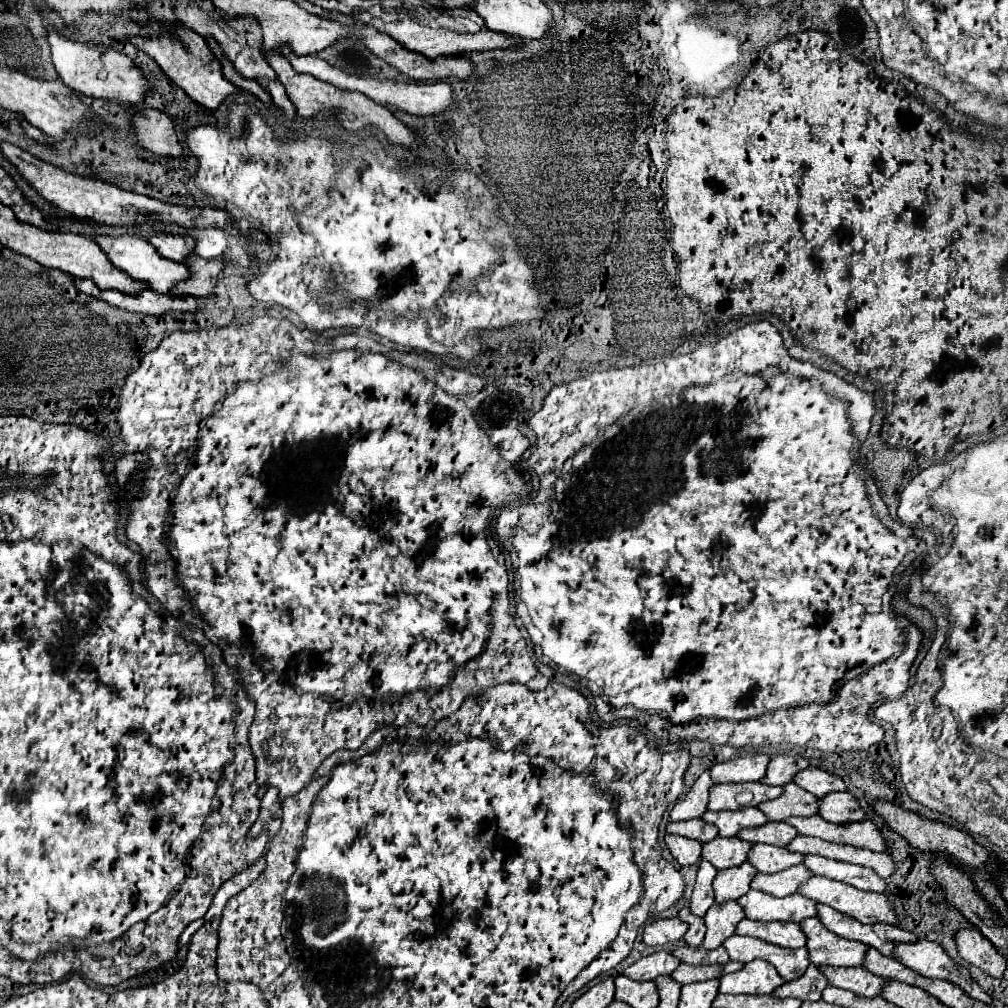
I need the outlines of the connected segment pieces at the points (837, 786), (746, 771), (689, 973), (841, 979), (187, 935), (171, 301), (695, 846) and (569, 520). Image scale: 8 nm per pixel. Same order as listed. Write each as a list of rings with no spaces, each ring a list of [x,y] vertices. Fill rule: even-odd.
[[[807,768],[803,770],[801,774],[797,774],[793,778],[793,782],[801,788],[805,788],[807,792],[811,792],[813,796],[817,798],[823,798],[823,794],[831,794],[831,792],[843,792],[847,790],[845,788],[845,782],[835,776],[835,774],[829,774],[825,770],[819,770],[819,768]]]
[[[757,754],[747,758],[735,758],[731,762],[721,762],[711,768],[711,778],[717,784],[737,784],[737,782],[757,782],[765,776],[769,756]]]
[[[681,962],[679,968],[671,976],[681,984],[691,984],[691,982],[707,980],[707,978],[721,978],[723,974],[737,972],[741,968],[743,968],[741,962],[727,962],[727,964],[717,964],[717,966],[689,966],[687,962]]]
[[[821,966],[819,968],[831,986],[845,988],[857,996],[881,996],[881,990],[887,984],[887,978],[881,978],[877,974],[871,974],[863,966],[859,968],[833,968],[833,966]]]
[[[203,918],[193,920],[193,922],[191,922],[191,924],[189,924],[189,926],[183,930],[183,934],[179,936],[179,944],[177,944],[177,946],[179,946],[179,948],[187,946],[187,944],[189,944],[189,940],[191,940],[191,936],[193,936],[193,934],[195,934],[195,932],[197,932],[201,926],[203,926]]]
[[[75,280],[77,288],[89,296],[107,300],[117,308],[125,308],[129,312],[141,312],[149,316],[161,316],[169,310],[179,312],[197,312],[199,300],[193,296],[175,296],[175,294],[157,294],[155,290],[143,290],[139,296],[121,294],[117,290],[99,290],[93,280]]]
[[[665,836],[665,844],[671,852],[671,856],[681,864],[681,866],[691,866],[697,864],[701,858],[701,842],[683,838],[683,836]]]
[[[759,322],[759,324],[747,324],[747,326],[745,326],[745,328],[739,328],[739,330],[735,330],[735,332],[731,332],[731,334],[729,334],[729,336],[727,336],[727,338],[723,338],[723,340],[721,340],[721,342],[717,342],[717,344],[713,344],[713,346],[701,346],[701,348],[697,348],[697,352],[693,352],[693,354],[689,354],[689,356],[675,356],[675,358],[673,358],[673,356],[669,356],[669,358],[663,358],[663,360],[655,360],[655,362],[653,362],[653,360],[652,360],[652,361],[648,361],[648,360],[645,360],[645,362],[641,362],[641,364],[633,364],[633,366],[629,366],[629,368],[623,368],[623,370],[605,370],[605,372],[593,372],[593,374],[591,374],[591,376],[587,376],[587,378],[577,378],[577,380],[573,380],[573,382],[569,382],[569,384],[563,384],[563,386],[557,386],[557,388],[555,388],[555,390],[551,390],[551,392],[549,392],[549,394],[547,394],[547,400],[543,400],[543,406],[541,406],[541,410],[539,410],[539,412],[535,412],[535,414],[533,414],[533,416],[531,416],[531,418],[529,418],[529,420],[527,420],[527,428],[529,428],[529,430],[533,430],[533,434],[535,434],[535,446],[533,446],[533,450],[531,450],[531,456],[529,456],[529,458],[527,458],[527,468],[529,468],[529,470],[533,470],[533,472],[535,472],[535,474],[537,474],[537,476],[539,476],[539,480],[541,480],[541,482],[553,482],[553,492],[551,492],[551,490],[545,490],[545,488],[541,488],[541,482],[539,482],[539,492],[537,492],[537,496],[535,496],[535,498],[533,498],[533,500],[531,500],[531,502],[529,502],[529,504],[527,504],[527,506],[519,506],[519,508],[511,508],[511,510],[509,510],[509,508],[505,508],[505,510],[503,510],[503,512],[501,512],[501,516],[499,516],[499,520],[497,520],[497,534],[498,534],[498,536],[499,536],[499,540],[500,540],[500,543],[501,543],[501,545],[502,545],[502,546],[503,546],[503,548],[504,548],[504,551],[505,551],[505,552],[507,552],[507,553],[508,553],[508,554],[509,554],[509,558],[510,558],[510,560],[511,560],[511,562],[512,562],[512,563],[513,563],[513,568],[514,568],[514,570],[516,570],[516,571],[515,571],[515,576],[514,576],[514,577],[515,577],[515,579],[514,579],[514,592],[513,592],[513,593],[514,593],[514,594],[515,594],[515,596],[514,596],[514,598],[515,598],[515,601],[522,601],[522,602],[517,602],[517,603],[516,603],[516,612],[517,612],[517,614],[518,614],[518,616],[519,616],[519,617],[520,617],[520,619],[521,619],[521,621],[522,621],[522,623],[523,623],[523,625],[524,625],[524,627],[525,627],[525,628],[526,628],[526,630],[527,630],[527,631],[528,631],[528,633],[529,633],[529,635],[530,635],[530,638],[531,638],[531,641],[532,641],[532,643],[533,643],[533,644],[534,644],[534,646],[537,646],[537,647],[538,647],[538,649],[539,649],[539,651],[541,651],[541,652],[542,652],[542,653],[543,653],[543,655],[544,655],[544,656],[546,656],[546,657],[547,657],[547,658],[549,658],[549,659],[550,659],[550,660],[553,660],[553,662],[555,662],[555,664],[557,664],[557,666],[561,666],[561,668],[565,668],[565,670],[569,670],[569,672],[573,672],[573,674],[577,674],[577,676],[583,676],[583,678],[587,678],[587,680],[591,680],[591,682],[595,682],[595,684],[597,684],[597,686],[601,686],[601,688],[603,688],[603,692],[605,692],[605,694],[607,694],[607,696],[609,696],[609,700],[611,700],[611,706],[615,706],[615,708],[621,708],[621,706],[629,706],[629,704],[633,704],[633,706],[635,706],[635,708],[641,708],[641,710],[653,710],[653,712],[667,712],[667,714],[669,714],[669,718],[671,718],[671,722],[675,722],[675,724],[679,724],[679,722],[691,722],[691,720],[695,720],[695,718],[725,718],[725,720],[695,720],[695,722],[691,722],[691,724],[683,724],[683,726],[681,726],[681,728],[683,728],[683,734],[685,734],[685,736],[687,736],[687,738],[699,738],[699,740],[705,740],[705,742],[711,742],[711,744],[729,744],[729,746],[733,746],[733,748],[741,748],[741,746],[767,746],[767,744],[783,744],[783,742],[787,742],[787,744],[795,744],[795,746],[807,746],[807,748],[817,748],[817,750],[821,750],[821,752],[845,752],[845,750],[865,750],[865,748],[869,748],[869,746],[873,746],[873,744],[877,744],[877,742],[881,742],[881,738],[883,738],[883,728],[881,728],[881,726],[879,726],[879,724],[873,724],[873,722],[869,722],[869,718],[867,718],[867,712],[869,712],[869,708],[871,708],[871,706],[873,706],[873,704],[877,704],[877,702],[881,702],[881,700],[895,700],[895,698],[899,698],[899,696],[901,696],[901,694],[903,694],[903,692],[905,692],[905,688],[907,688],[907,684],[909,684],[909,668],[911,668],[911,664],[913,664],[913,660],[915,660],[915,656],[917,656],[917,648],[919,648],[919,642],[921,642],[921,632],[919,632],[919,630],[917,630],[917,627],[916,627],[916,626],[914,626],[914,624],[912,624],[912,623],[911,623],[911,622],[910,622],[910,621],[909,621],[909,620],[908,620],[908,619],[907,619],[907,618],[906,618],[906,617],[905,617],[905,616],[904,616],[904,615],[895,615],[895,614],[892,614],[892,613],[887,613],[887,614],[889,614],[889,615],[890,615],[890,616],[891,616],[891,617],[894,617],[894,618],[891,618],[891,617],[889,617],[889,615],[884,615],[884,612],[883,612],[883,608],[882,608],[882,603],[881,603],[881,596],[883,596],[883,594],[885,594],[885,592],[887,592],[887,586],[889,586],[889,582],[892,582],[892,580],[893,580],[893,577],[894,577],[894,576],[895,576],[895,575],[896,575],[896,574],[897,574],[897,573],[898,573],[898,572],[899,572],[899,573],[901,573],[901,572],[902,572],[902,571],[904,571],[904,570],[905,570],[905,569],[906,569],[906,567],[908,567],[908,566],[909,566],[909,565],[911,565],[911,564],[912,564],[912,562],[913,562],[913,561],[914,561],[914,560],[915,560],[915,559],[916,559],[916,557],[918,557],[918,556],[919,556],[919,554],[921,554],[921,552],[922,552],[922,551],[929,551],[929,550],[931,550],[931,548],[933,548],[933,547],[934,547],[934,545],[935,545],[935,543],[936,543],[936,538],[935,538],[935,535],[934,535],[934,534],[933,534],[933,533],[932,533],[932,532],[930,532],[930,531],[929,531],[929,530],[927,530],[927,529],[926,529],[926,528],[913,528],[913,527],[910,527],[910,526],[907,526],[907,525],[905,525],[905,524],[903,524],[903,523],[901,523],[901,522],[897,522],[897,521],[895,521],[895,520],[891,520],[891,516],[889,516],[889,512],[887,512],[887,506],[885,506],[885,502],[883,502],[883,500],[881,500],[881,496],[879,496],[879,490],[877,490],[877,485],[876,485],[876,484],[875,484],[875,482],[874,482],[874,480],[873,480],[873,477],[872,477],[872,476],[871,476],[871,472],[869,472],[869,471],[868,471],[868,470],[865,470],[865,469],[864,469],[864,468],[861,468],[861,467],[859,467],[859,466],[858,466],[858,468],[857,468],[857,470],[855,470],[855,464],[856,464],[856,459],[857,459],[857,457],[858,457],[858,453],[859,453],[859,450],[860,450],[860,448],[861,448],[861,444],[862,444],[862,443],[863,443],[863,440],[865,440],[865,436],[867,436],[867,432],[869,432],[869,426],[871,426],[871,416],[873,416],[873,398],[871,398],[871,396],[869,396],[869,394],[865,394],[865,392],[861,392],[861,390],[859,390],[859,388],[855,388],[855,386],[851,386],[851,384],[847,384],[847,382],[845,382],[845,380],[841,380],[841,378],[837,378],[837,376],[833,376],[833,374],[829,374],[829,371],[825,371],[825,370],[821,370],[821,369],[820,369],[820,368],[817,368],[817,367],[816,367],[816,366],[815,366],[815,365],[813,365],[813,364],[812,364],[812,363],[810,363],[810,362],[805,362],[805,365],[806,365],[806,363],[807,363],[807,371],[806,371],[806,368],[805,368],[805,369],[803,369],[803,368],[804,368],[804,367],[801,367],[801,363],[802,363],[802,362],[801,362],[801,361],[797,361],[797,360],[793,360],[793,358],[791,358],[791,356],[789,356],[789,354],[787,354],[787,350],[785,350],[785,346],[783,346],[783,340],[781,340],[781,336],[779,336],[779,332],[777,332],[777,330],[775,330],[775,326],[771,326],[771,324],[769,324],[769,322]],[[765,366],[781,366],[781,370],[800,370],[800,377],[802,377],[802,378],[797,378],[797,376],[789,376],[789,374],[775,374],[775,376],[773,376],[773,378],[765,378],[765,374],[757,374],[757,372],[761,372],[761,371],[762,371],[762,370],[765,370]]]

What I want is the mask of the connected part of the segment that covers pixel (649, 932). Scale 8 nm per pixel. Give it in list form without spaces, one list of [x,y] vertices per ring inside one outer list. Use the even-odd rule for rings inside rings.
[[[677,916],[669,920],[657,920],[645,926],[643,942],[655,948],[669,948],[683,938],[687,928],[689,926],[685,926],[685,922],[681,922]]]

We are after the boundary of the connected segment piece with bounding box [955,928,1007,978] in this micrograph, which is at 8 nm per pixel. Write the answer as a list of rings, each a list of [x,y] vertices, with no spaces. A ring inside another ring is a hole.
[[[975,928],[959,930],[955,940],[957,940],[959,956],[965,962],[981,968],[991,978],[1003,978],[1007,962],[1005,962],[1005,958],[1001,958],[1001,954],[995,950],[995,946],[991,946],[991,942],[985,936],[981,936],[979,930],[975,930]]]

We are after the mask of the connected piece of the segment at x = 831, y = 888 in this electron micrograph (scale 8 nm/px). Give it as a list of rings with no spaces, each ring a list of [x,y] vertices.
[[[813,876],[801,886],[799,894],[815,902],[833,906],[863,924],[883,922],[897,926],[897,912],[893,912],[893,902],[889,902],[889,896],[885,894],[857,890],[845,882],[837,882],[825,876]]]

